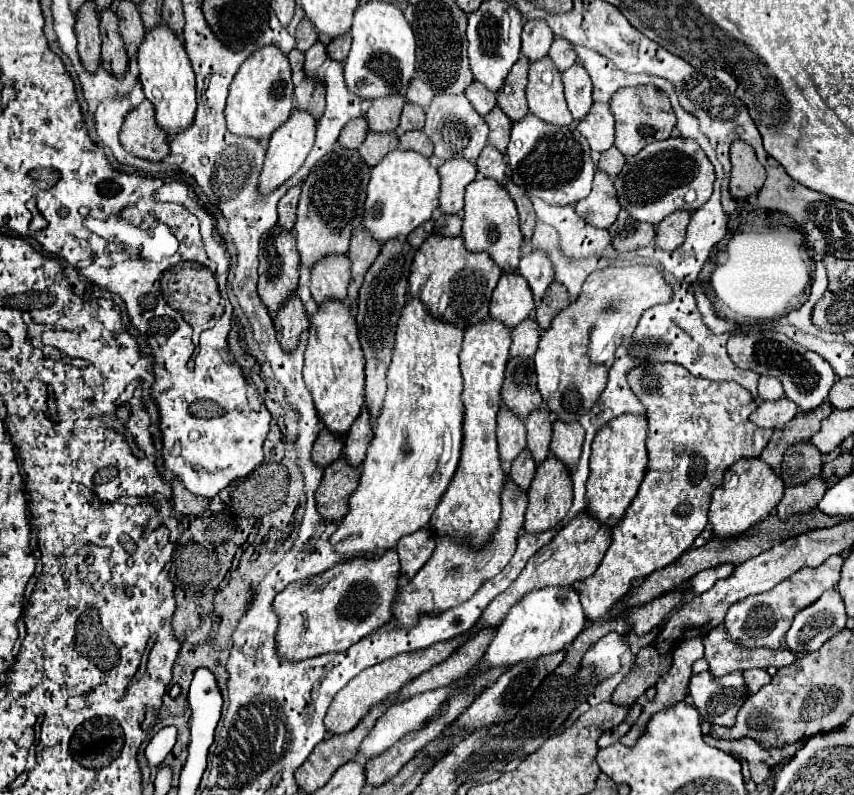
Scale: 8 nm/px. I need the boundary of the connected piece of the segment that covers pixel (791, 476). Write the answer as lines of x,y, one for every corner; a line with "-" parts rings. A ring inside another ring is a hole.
801,442
797,446
787,448
781,464
781,478
787,486
799,486
801,482
809,482
821,474
821,454
811,442

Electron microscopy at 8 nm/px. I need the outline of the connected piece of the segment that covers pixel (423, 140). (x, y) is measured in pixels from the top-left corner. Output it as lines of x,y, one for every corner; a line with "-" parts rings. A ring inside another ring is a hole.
421,130
401,134
399,146
401,146
403,150
415,150
415,152
423,154
425,158
431,158
431,154
433,154
433,144
431,144
431,140
429,140

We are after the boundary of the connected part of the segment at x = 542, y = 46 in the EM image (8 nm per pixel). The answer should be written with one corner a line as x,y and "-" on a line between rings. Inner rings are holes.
545,20
525,22
521,34
521,54
529,58
529,62
537,62
545,58
551,42
553,42
553,32

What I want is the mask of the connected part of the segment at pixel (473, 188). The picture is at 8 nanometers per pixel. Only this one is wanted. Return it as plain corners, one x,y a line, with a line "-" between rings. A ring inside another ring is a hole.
477,178
467,186
461,236
463,236
467,250
487,252
491,256
491,260
501,268
503,274
517,270
519,260
521,260
523,236
519,230
519,218
517,218
513,200
499,182
495,182
491,178

